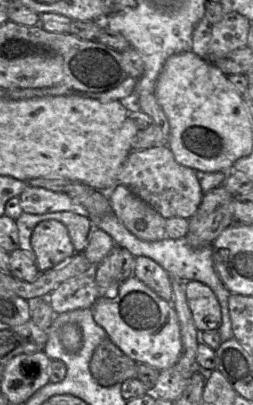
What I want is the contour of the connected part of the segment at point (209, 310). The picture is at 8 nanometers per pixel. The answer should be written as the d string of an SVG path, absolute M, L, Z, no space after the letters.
M199 281L185 283L188 306L198 331L218 330L221 325L221 308L213 290Z

